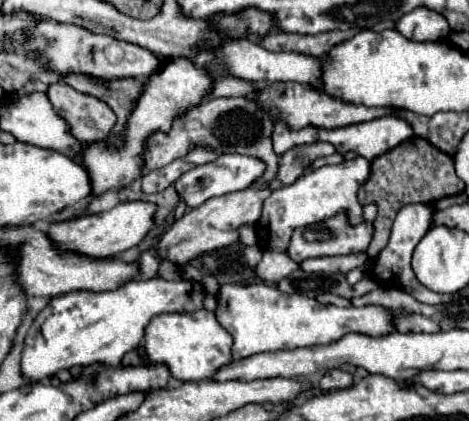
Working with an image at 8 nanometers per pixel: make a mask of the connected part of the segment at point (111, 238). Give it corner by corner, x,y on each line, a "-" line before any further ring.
127,201
119,203
111,211
79,217
73,221
53,223
47,233
59,241
59,245
67,245
67,249
79,249
79,253
87,253
87,257
113,257
119,255
135,245
139,245
147,233
155,227
155,213
157,207
147,201

